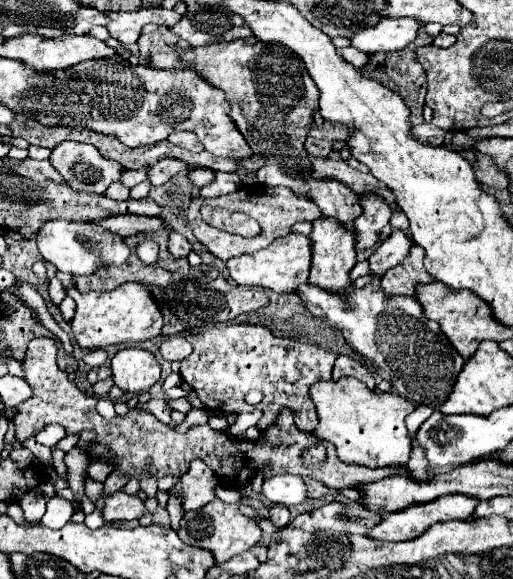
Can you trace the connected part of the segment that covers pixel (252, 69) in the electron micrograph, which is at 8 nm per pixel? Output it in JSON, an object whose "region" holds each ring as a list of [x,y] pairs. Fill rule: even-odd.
{"region":[[[255,36],[189,48],[179,52],[179,60],[191,64],[191,70],[205,82],[225,92],[231,104],[229,116],[243,134],[253,154],[259,154],[267,164],[257,170],[257,180],[265,186],[287,186],[299,196],[309,196],[325,216],[343,224],[361,216],[363,208],[355,192],[337,180],[315,180],[309,174],[309,160],[303,148],[305,136],[313,124],[313,114],[319,108],[319,90],[309,76],[303,60],[281,42],[261,42]]]}

